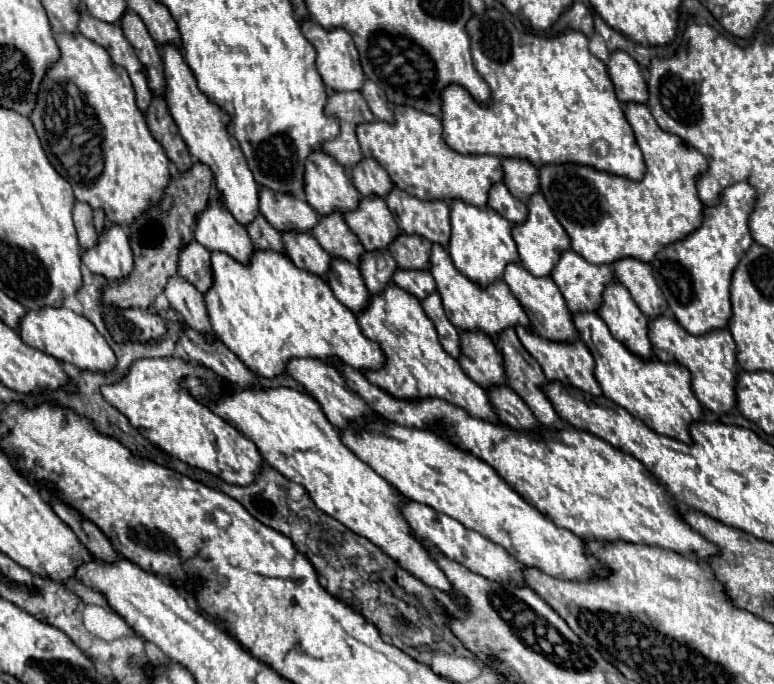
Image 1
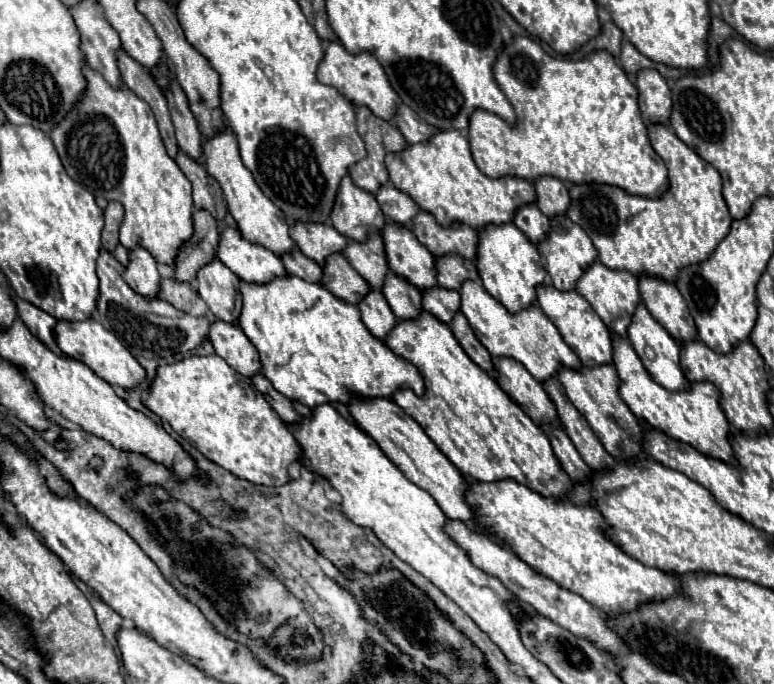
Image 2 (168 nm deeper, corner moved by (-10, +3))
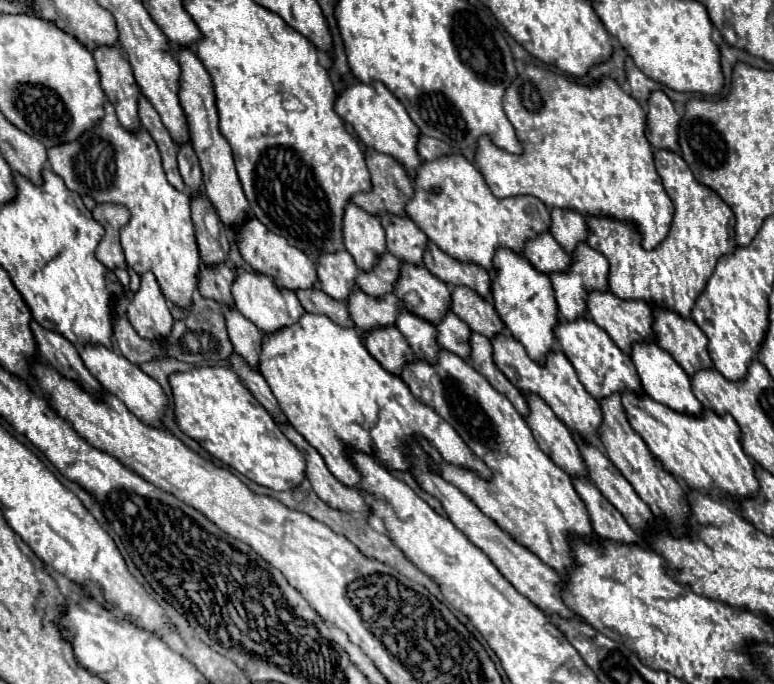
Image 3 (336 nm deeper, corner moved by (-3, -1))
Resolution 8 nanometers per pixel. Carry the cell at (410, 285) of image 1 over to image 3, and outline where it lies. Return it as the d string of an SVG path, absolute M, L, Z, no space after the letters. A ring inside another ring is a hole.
M449 312L443 318L443 324L437 326L437 340L439 346L457 354L463 360L469 360L471 354L471 346L469 346L469 338L471 338L471 330L467 328L467 324L463 324L453 312Z

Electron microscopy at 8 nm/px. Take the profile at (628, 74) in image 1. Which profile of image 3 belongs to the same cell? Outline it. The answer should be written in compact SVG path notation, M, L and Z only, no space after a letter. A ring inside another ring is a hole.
M653 92L647 106L647 140L655 150L671 150L679 152L677 142L677 128L679 128L679 114L675 112L673 102L663 92Z

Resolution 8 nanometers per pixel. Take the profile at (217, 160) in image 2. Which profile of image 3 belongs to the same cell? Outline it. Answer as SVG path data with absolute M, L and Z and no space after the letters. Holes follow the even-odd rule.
M255 216L251 220L247 220L247 224L243 224L243 228L233 228L233 232L235 232L235 242L239 246L243 260L255 272L273 278L277 288L311 290L311 288L319 286L315 262L311 258L307 258L303 252L299 252L297 248L291 248L287 244L287 240L283 240L283 236L275 236L271 230L267 230L259 220L255 220Z

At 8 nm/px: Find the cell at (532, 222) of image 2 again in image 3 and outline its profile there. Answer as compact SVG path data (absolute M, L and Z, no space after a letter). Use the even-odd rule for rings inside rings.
M547 232L543 236L535 236L535 240L529 240L523 256L527 262L531 262L531 266L535 270L539 270L547 276L567 272L567 268L571 264L571 256Z

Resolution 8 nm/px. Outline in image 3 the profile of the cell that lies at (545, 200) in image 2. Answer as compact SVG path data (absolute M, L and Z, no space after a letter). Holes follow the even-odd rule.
M559 208L551 210L551 218L553 218L551 234L555 236L555 240L561 244L565 252L573 254L577 244L587 240L587 234L589 234L587 218L581 216L579 212L559 210Z

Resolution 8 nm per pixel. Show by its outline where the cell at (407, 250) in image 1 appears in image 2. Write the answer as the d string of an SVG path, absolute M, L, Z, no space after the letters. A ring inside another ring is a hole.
M446 254L446 256L436 256L436 280L438 286L442 288L454 288L458 290L458 284L462 284L462 280L478 280L478 270L474 266L472 260L466 260L458 254Z

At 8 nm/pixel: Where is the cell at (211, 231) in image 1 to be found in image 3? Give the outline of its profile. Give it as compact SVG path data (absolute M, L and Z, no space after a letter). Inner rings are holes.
M237 270L237 278L235 278L235 284L233 284L231 292L233 292L233 298L235 298L235 308L247 320L251 320L263 334L273 334L281 328L293 326L305 314L299 298L291 290L279 290L275 286L275 282L269 276L263 276L263 274Z

